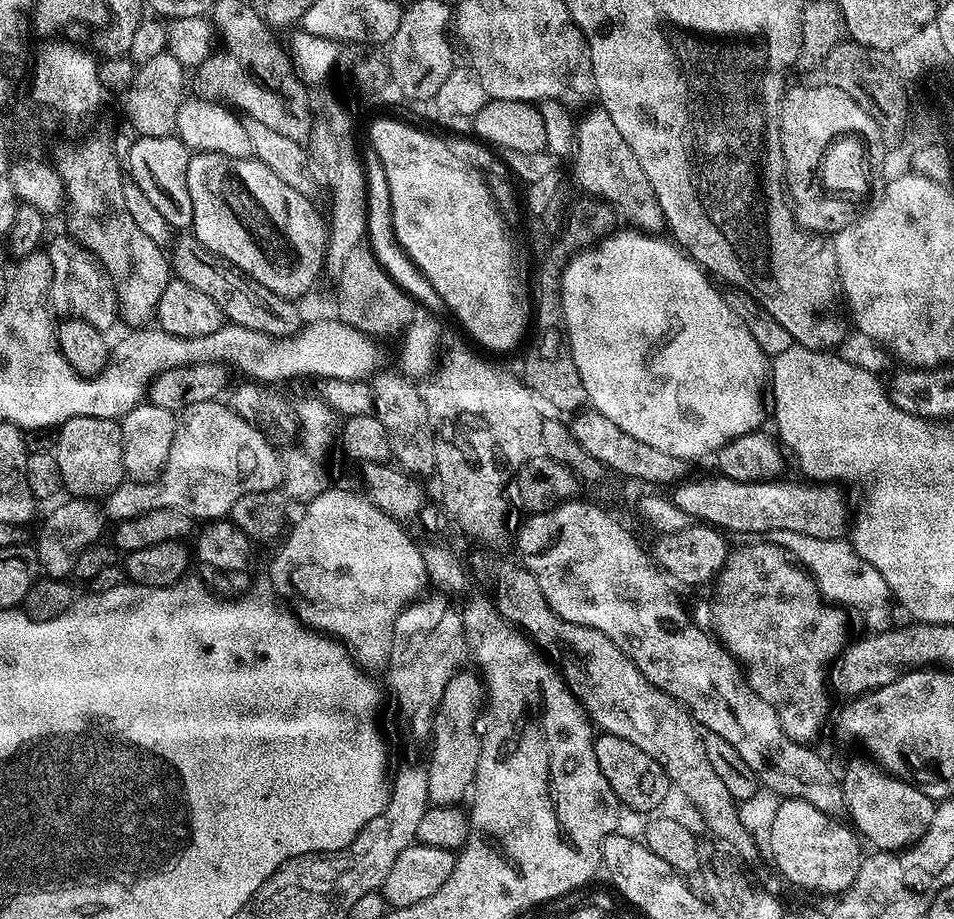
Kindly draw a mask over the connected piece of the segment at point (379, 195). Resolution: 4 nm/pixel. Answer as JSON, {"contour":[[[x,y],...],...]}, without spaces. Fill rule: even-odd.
{"contour":[[[370,146],[365,147],[365,152],[362,152],[362,163],[364,165],[364,177],[366,178],[366,202],[368,203],[367,247],[371,248],[374,258],[378,258],[382,270],[386,270],[386,274],[390,274],[390,278],[394,278],[396,285],[407,296],[412,297],[423,311],[424,308],[428,311],[425,313],[443,313],[445,306],[442,302],[442,294],[438,294],[438,290],[434,290],[434,286],[430,286],[430,278],[426,278],[422,274],[422,270],[418,270],[418,266],[408,257],[406,250],[394,234],[390,185],[386,183],[386,169],[382,167],[382,158],[378,158],[378,150],[374,150]]]}

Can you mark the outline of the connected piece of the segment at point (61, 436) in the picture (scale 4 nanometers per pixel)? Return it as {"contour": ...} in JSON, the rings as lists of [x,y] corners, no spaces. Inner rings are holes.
{"contour":[[[70,418],[59,425],[54,455],[63,491],[72,498],[99,501],[125,483],[122,430],[110,418]]]}

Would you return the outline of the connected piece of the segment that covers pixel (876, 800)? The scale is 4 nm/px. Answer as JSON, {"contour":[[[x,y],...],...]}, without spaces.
{"contour":[[[867,759],[864,760],[854,761],[842,772],[844,806],[851,827],[865,841],[868,839],[873,849],[881,852],[895,854],[911,848],[922,838],[922,834],[926,834],[936,813],[936,804],[907,779],[884,773]]]}

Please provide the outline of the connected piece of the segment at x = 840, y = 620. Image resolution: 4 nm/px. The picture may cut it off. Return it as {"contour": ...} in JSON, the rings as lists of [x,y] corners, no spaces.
{"contour":[[[744,542],[741,548],[733,547],[721,565],[718,575],[715,577],[716,601],[712,604],[712,624],[716,627],[715,639],[723,645],[725,651],[732,655],[733,660],[740,665],[748,677],[748,685],[753,692],[757,692],[762,699],[770,704],[780,719],[780,726],[786,735],[797,744],[808,744],[820,732],[820,727],[828,720],[828,692],[829,685],[826,683],[826,669],[844,651],[849,643],[848,620],[844,617],[845,609],[835,603],[829,603],[820,595],[812,576],[796,560],[789,555],[785,548],[779,548],[775,543],[767,542]]]}

